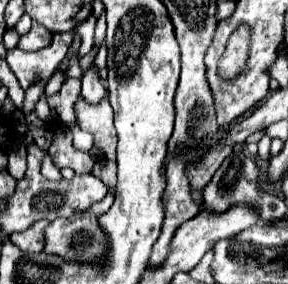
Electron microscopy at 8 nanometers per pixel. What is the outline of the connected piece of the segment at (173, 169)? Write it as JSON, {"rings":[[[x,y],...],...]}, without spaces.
{"rings":[[[184,152],[178,160],[170,160],[166,166],[166,190],[164,190],[164,226],[162,234],[152,246],[150,254],[150,266],[158,268],[164,260],[164,256],[170,254],[170,244],[172,238],[186,220],[196,216],[200,212],[198,204],[192,200],[190,190],[188,190],[188,178],[184,176],[184,166],[190,160],[192,154]]]}

